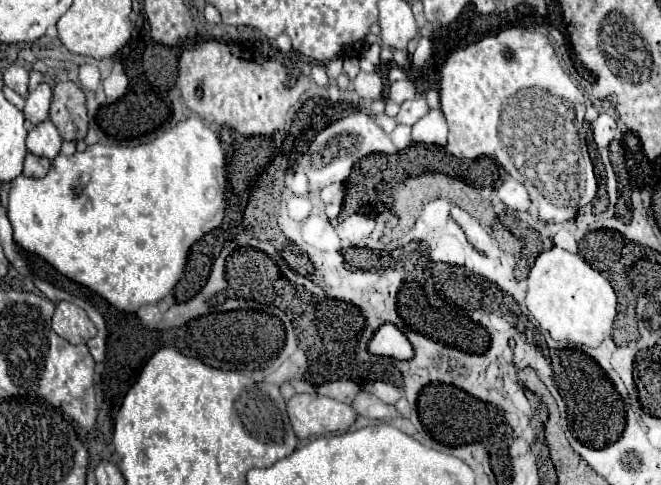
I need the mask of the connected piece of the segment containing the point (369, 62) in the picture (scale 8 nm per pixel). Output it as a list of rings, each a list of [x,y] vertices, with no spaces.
[[[377,44],[371,45],[360,59],[361,69],[373,70],[376,68],[380,63],[380,51],[381,48]]]

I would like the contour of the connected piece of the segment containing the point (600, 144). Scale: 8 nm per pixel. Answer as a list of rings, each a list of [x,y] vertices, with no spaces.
[[[602,113],[602,115],[592,123],[592,131],[594,131],[594,143],[596,143],[598,151],[608,149],[608,143],[615,138],[617,132],[614,117],[610,117],[608,113]]]

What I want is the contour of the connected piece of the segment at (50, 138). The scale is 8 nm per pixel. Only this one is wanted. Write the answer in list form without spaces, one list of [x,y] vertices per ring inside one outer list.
[[[50,119],[38,123],[28,133],[28,139],[26,139],[26,147],[30,153],[38,157],[48,157],[48,159],[54,159],[60,153],[60,145],[62,145],[62,137],[54,127],[54,123],[50,123]]]

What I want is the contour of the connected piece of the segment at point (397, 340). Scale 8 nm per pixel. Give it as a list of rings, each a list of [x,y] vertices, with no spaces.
[[[382,323],[378,331],[374,331],[368,351],[374,355],[384,355],[394,359],[412,359],[414,355],[410,341],[392,323]]]

